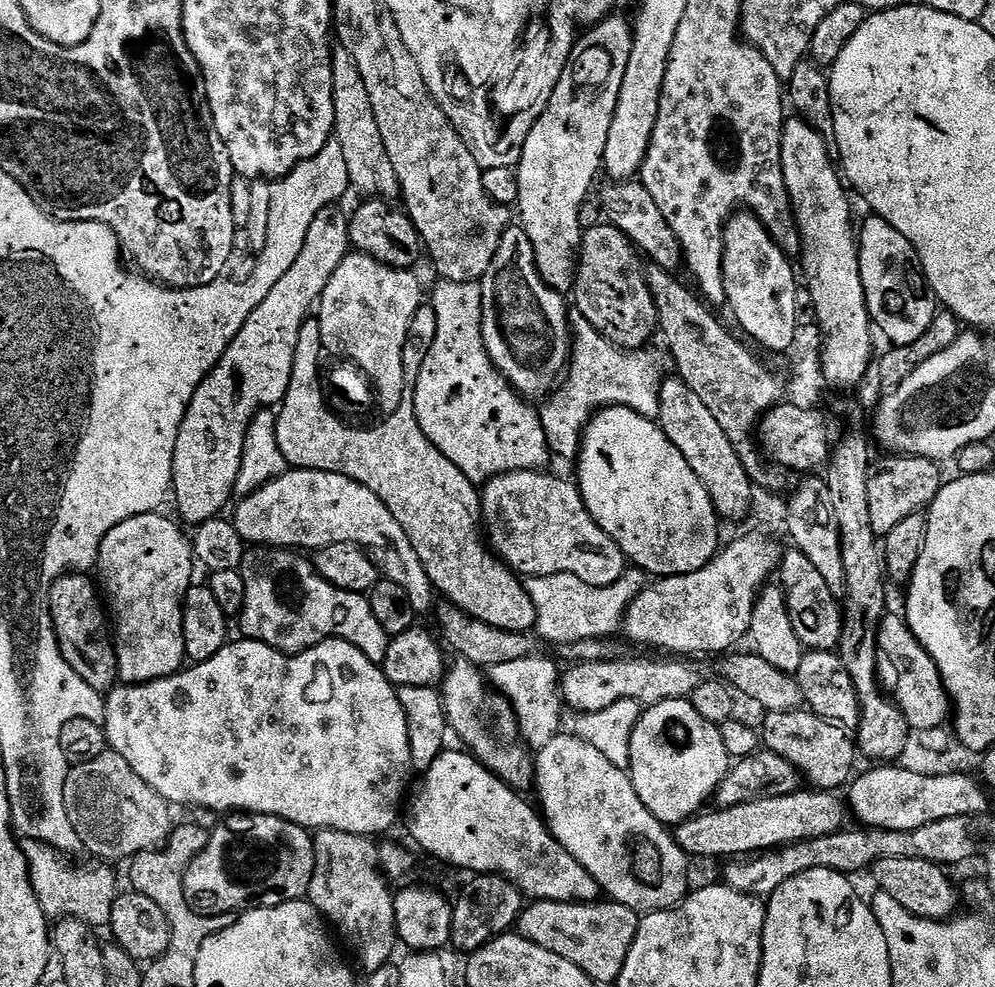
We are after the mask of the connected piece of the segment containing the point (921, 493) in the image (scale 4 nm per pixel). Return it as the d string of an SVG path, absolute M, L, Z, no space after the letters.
M889 455L888 460L877 459L868 476L866 491L870 502L870 526L874 526L877 537L882 538L910 514L924 512L934 502L942 487L941 465L935 460L921 456Z

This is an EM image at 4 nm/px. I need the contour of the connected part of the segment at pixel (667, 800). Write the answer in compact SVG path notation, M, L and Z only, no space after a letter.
M688 698L663 700L661 704L645 707L641 711L638 726L634 726L634 734L630 738L632 785L638 798L642 798L646 810L650 810L650 814L654 814L654 818L658 818L664 825L675 826L697 815L707 805L704 803L715 797L716 789L724 781L729 767L730 753L725 733L717 725L702 718Z

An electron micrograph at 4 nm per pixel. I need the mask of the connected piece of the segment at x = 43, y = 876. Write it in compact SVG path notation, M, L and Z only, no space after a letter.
M24 840L24 856L28 860L28 876L32 880L32 891L36 893L40 908L49 918L75 918L85 920L93 926L110 925L110 914L118 895L116 876L111 867L93 863L93 868L71 868L65 857L41 840Z

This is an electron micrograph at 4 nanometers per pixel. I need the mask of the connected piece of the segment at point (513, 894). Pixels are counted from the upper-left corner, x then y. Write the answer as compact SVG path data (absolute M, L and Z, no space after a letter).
M473 875L472 881L465 886L460 892L460 897L455 897L452 905L452 938L451 947L457 948L463 954L471 954L478 951L479 948L489 944L496 936L503 936L509 931L508 928L517 923L520 919L521 912L526 907L526 897L520 892L518 886L512 885L502 876L491 875Z

